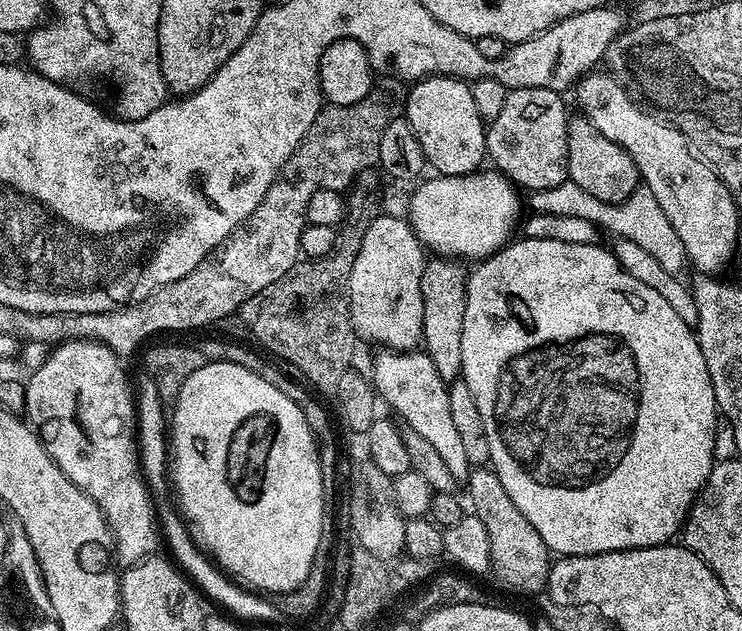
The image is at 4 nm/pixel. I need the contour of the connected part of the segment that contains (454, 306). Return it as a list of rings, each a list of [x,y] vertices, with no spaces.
[[[432,258],[422,270],[422,341],[434,370],[445,382],[451,382],[462,373],[462,322],[466,318],[466,294],[469,269],[456,258]]]

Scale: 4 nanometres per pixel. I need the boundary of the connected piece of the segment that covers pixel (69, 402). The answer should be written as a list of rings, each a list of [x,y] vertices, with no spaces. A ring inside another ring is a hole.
[[[67,340],[65,344],[55,345],[48,353],[48,360],[32,370],[24,384],[23,415],[33,429],[44,424],[44,432],[39,437],[49,458],[102,510],[112,532],[115,559],[121,565],[131,566],[153,555],[162,536],[158,531],[156,506],[140,470],[134,392],[128,389],[128,376],[120,364],[123,364],[121,357],[96,340]]]

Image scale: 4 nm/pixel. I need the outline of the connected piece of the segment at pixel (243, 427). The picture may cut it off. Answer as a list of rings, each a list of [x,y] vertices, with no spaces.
[[[229,361],[206,362],[198,370],[194,370],[194,374],[190,374],[186,382],[182,382],[182,390],[178,390],[176,403],[170,408],[170,480],[174,485],[175,499],[178,504],[180,499],[179,507],[187,523],[195,529],[198,536],[200,531],[199,539],[202,544],[204,539],[205,544],[203,547],[229,577],[235,578],[249,589],[259,590],[264,594],[293,592],[298,586],[302,586],[302,582],[306,580],[306,574],[310,574],[313,564],[317,563],[319,539],[322,536],[323,494],[320,452],[304,413],[279,383],[260,378],[245,366],[234,365]]]

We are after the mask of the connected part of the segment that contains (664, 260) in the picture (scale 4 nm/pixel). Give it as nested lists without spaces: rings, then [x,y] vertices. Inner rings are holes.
[[[570,179],[563,184],[538,190],[527,197],[526,204],[532,212],[545,212],[546,214],[559,214],[573,218],[586,218],[586,222],[594,222],[601,229],[612,232],[613,237],[630,238],[630,242],[642,246],[642,250],[649,252],[663,268],[671,272],[683,273],[688,264],[688,255],[682,246],[682,238],[678,238],[678,230],[670,226],[670,218],[666,218],[664,211],[658,206],[654,194],[649,188],[639,187],[630,194],[621,204],[604,204],[594,194],[586,194],[582,186],[578,186]]]

